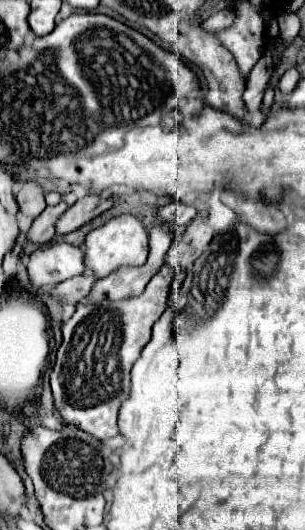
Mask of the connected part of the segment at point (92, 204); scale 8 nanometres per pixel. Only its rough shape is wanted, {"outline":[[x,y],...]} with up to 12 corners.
{"outline":[[98,195],[78,199],[56,221],[56,235],[90,223],[112,207]]}

